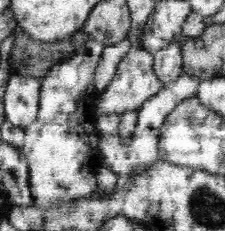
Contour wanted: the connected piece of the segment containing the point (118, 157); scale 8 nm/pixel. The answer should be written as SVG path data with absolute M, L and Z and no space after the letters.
M184 70L180 72L179 78L172 83L168 83L162 87L160 92L141 104L138 112L136 130L133 132L132 140L129 143L122 143L122 138L118 133L118 124L120 124L120 114L112 113L98 115L95 118L95 127L97 128L97 138L99 140L99 152L101 154L104 165L112 170L117 178L120 176L128 176L136 172L138 168L148 168L150 164L158 162L158 140L160 134L160 126L166 120L166 117L180 104L184 99L197 94L197 90L202 78L192 76Z

